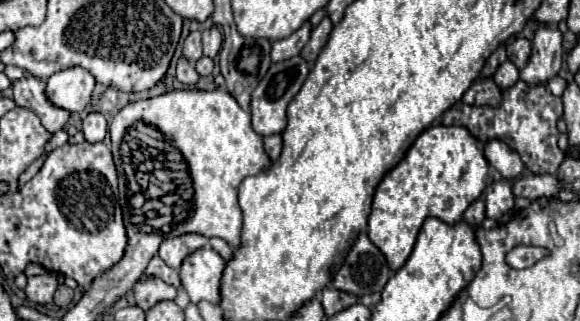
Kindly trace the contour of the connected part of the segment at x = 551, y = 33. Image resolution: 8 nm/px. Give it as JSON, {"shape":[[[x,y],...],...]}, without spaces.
{"shape":[[[542,25],[532,41],[532,55],[528,65],[520,71],[524,83],[534,87],[536,83],[546,85],[554,79],[562,65],[562,33],[554,27]]]}

